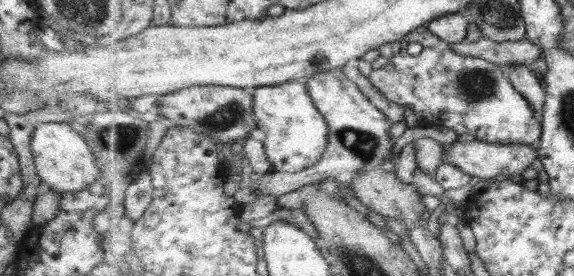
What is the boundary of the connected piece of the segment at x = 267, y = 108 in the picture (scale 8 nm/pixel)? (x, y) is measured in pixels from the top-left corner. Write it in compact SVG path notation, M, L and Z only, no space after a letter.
M298 79L252 90L254 115L258 127L266 134L265 151L275 172L303 172L308 167L315 167L326 154L330 124L315 105L309 89L305 81Z

